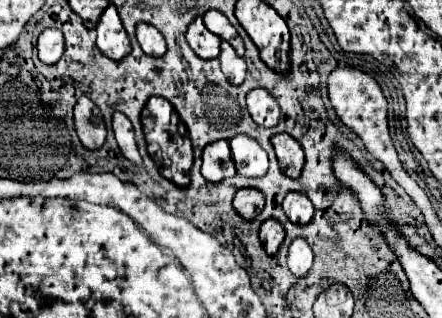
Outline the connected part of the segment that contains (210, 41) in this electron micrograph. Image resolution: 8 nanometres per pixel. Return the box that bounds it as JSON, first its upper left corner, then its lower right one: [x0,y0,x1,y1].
[186,17,222,59]

